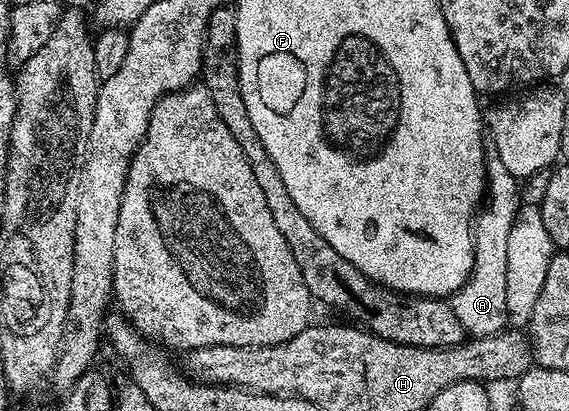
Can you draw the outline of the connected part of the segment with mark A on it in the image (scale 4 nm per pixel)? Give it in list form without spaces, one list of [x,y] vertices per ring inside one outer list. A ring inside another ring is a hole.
[[[494,155],[489,156],[486,161],[486,204],[475,218],[472,235],[476,262],[466,283],[450,298],[454,315],[458,315],[458,323],[462,323],[469,338],[489,337],[509,324],[506,311],[506,239],[522,204],[516,185],[518,178],[506,171],[506,163]]]

